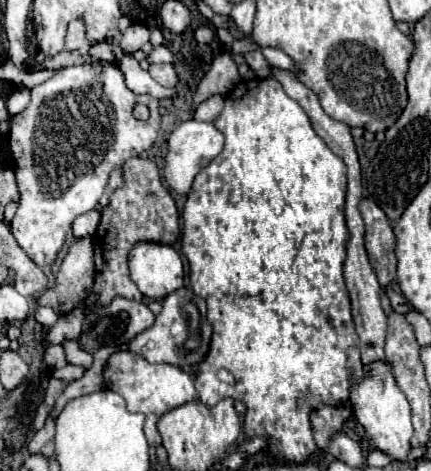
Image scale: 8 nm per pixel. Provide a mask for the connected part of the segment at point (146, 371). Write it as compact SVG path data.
M131 351L113 353L105 365L103 375L105 375L107 387L117 391L127 401L129 411L139 411L145 415L145 437L151 447L161 445L161 437L157 431L157 421L161 419L161 415L165 415L167 411L171 411L183 403L189 403L197 397L193 379L187 371L183 371L181 367L175 367L175 365L165 365L165 363L153 365L153 363L145 361L141 355L135 355Z

